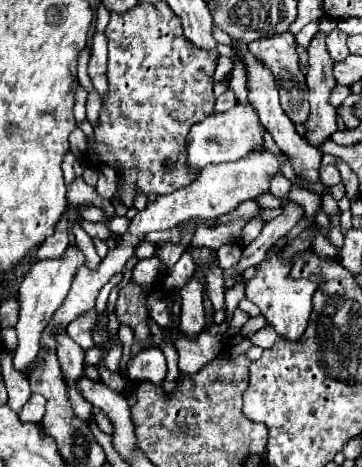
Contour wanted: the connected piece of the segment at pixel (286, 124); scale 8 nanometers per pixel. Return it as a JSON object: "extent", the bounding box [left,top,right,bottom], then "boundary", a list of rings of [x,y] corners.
{"extent":[231,40,321,182],"boundary":[[[231,40],[231,48],[237,52],[243,68],[245,68],[245,78],[247,78],[247,100],[255,106],[255,110],[259,112],[261,124],[265,126],[265,130],[273,136],[275,144],[281,148],[281,152],[285,152],[295,168],[295,172],[299,174],[301,180],[309,180],[309,182],[317,182],[319,180],[319,166],[321,166],[321,152],[317,148],[311,148],[311,144],[307,144],[303,140],[301,134],[295,132],[293,122],[283,114],[283,108],[279,106],[279,94],[277,94],[277,84],[275,78],[271,76],[271,70],[265,64],[259,64],[259,60],[255,60],[255,56],[251,56],[247,44],[243,40]]]}

